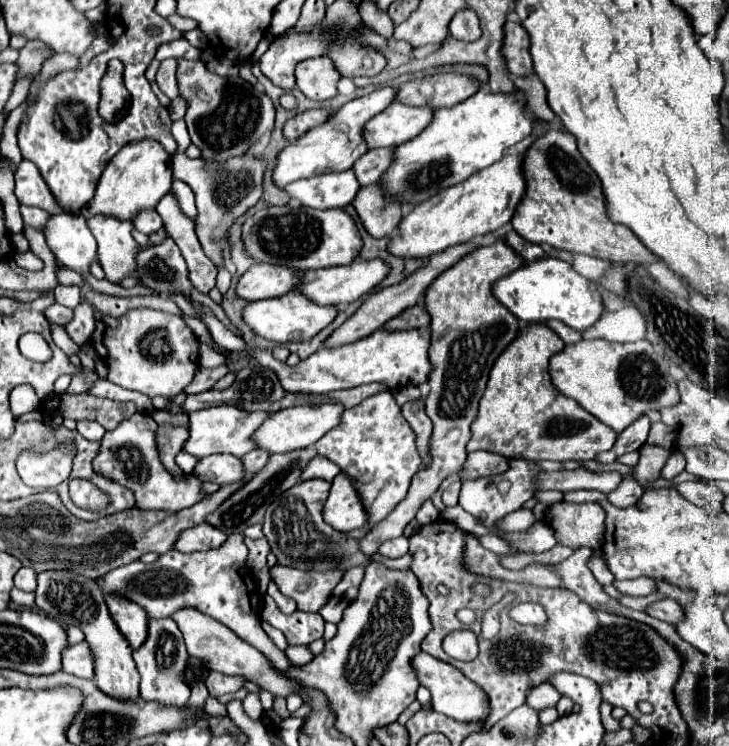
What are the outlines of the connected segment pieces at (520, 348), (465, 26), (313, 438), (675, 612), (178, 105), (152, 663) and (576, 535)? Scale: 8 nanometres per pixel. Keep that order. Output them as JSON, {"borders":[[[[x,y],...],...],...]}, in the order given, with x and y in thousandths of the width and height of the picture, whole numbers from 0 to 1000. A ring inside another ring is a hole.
{"borders":[[[[722,433],[713,438],[711,452],[689,471],[672,497],[656,559],[647,567],[642,605],[661,602],[727,618],[749,613],[757,613],[757,618],[801,618],[842,599],[845,580],[790,538],[765,527],[754,513],[752,484],[771,465],[771,454],[746,433]]],[[[647,12],[626,17],[620,31],[617,31],[617,44],[623,47],[623,52],[631,52],[631,55],[650,55],[650,52],[656,52],[656,47],[661,44],[656,20]]],[[[461,540],[412,543],[412,546],[403,546],[403,548],[387,548],[381,554],[370,554],[370,559],[346,583],[346,591],[354,597],[354,602],[368,605],[370,610],[417,602],[417,599],[433,594],[447,578],[461,572],[469,551],[472,551],[472,546],[464,546]]],[[[908,803],[908,806],[900,806],[894,808],[886,822],[892,822],[894,827],[905,830],[905,832],[914,832],[919,838],[927,838],[938,830],[938,816],[933,808],[927,808],[925,803]]],[[[241,130],[241,133],[236,133],[236,135],[233,135],[233,141],[230,141],[233,160],[236,160],[236,162],[241,162],[241,160],[250,160],[250,157],[255,154],[255,143],[258,143],[258,138],[255,138],[250,130]]],[[[206,830],[200,862],[195,862],[195,867],[184,873],[187,897],[192,902],[192,934],[198,940],[217,940],[239,948],[252,948],[261,937],[261,921],[247,913],[244,905],[255,897],[255,881],[255,865],[241,835],[236,830]]],[[[763,674],[749,688],[749,701],[754,701],[763,712],[763,723],[768,731],[793,736],[798,731],[807,731],[812,736],[826,733],[829,712],[831,712],[831,685],[820,674]]]]}

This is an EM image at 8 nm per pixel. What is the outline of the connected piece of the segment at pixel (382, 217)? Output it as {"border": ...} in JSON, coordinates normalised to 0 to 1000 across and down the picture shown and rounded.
{"border":[[[505,248],[505,251],[494,253],[483,275],[486,275],[499,307],[513,320],[535,315],[551,294],[551,277],[546,272],[527,269],[524,253],[519,248]]]}

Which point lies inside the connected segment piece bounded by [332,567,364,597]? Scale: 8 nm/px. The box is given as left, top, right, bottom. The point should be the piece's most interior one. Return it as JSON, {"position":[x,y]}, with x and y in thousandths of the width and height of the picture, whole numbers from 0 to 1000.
{"position":[484,775]}

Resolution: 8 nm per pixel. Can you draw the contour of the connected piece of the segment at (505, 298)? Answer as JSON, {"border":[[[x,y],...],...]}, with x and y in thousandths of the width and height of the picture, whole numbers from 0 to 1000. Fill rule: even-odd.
{"border":[[[743,345],[735,350],[722,350],[716,358],[705,361],[700,369],[686,371],[675,382],[675,395],[700,420],[716,430],[754,430],[765,428],[790,444],[801,444],[823,425],[829,417],[826,403],[815,401],[807,387],[807,374],[790,366],[776,350],[765,345]]]}

